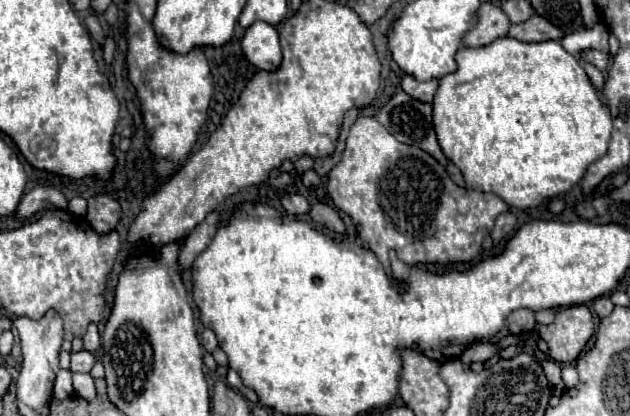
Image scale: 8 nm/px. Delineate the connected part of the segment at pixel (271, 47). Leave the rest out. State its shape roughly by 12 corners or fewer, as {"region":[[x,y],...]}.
{"region":[[254,22],[242,52],[258,70],[278,70],[276,28]]}

